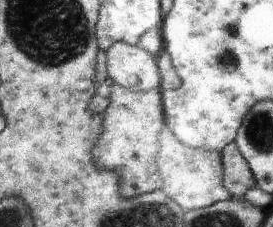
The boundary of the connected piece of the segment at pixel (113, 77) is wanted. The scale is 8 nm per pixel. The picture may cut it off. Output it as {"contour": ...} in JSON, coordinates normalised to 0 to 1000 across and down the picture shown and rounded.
{"contour":[[[425,181],[388,229],[396,361],[451,388],[531,405],[586,374],[579,278],[516,203],[480,203],[458,181]]]}

